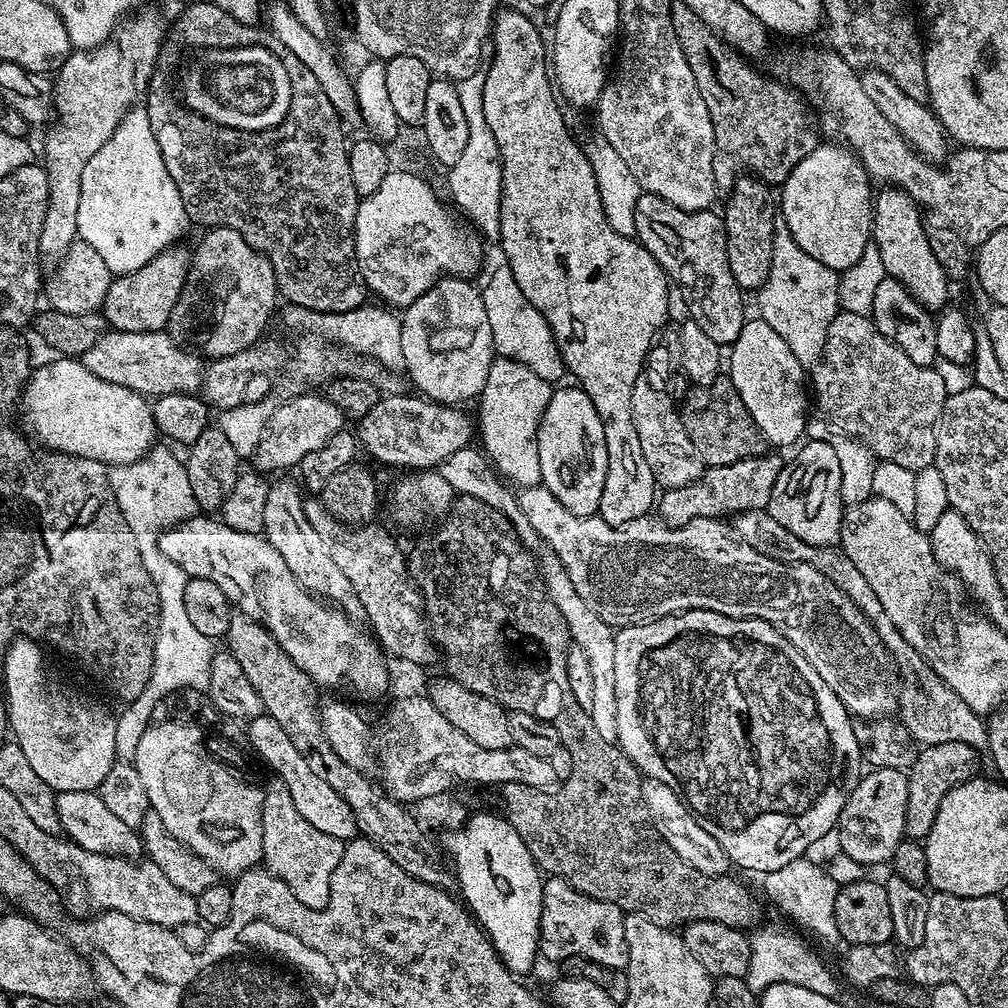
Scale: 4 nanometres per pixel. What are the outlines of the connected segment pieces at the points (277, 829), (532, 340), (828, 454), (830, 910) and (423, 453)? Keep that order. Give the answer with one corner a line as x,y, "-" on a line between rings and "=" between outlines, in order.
275,778
269,781
268,788
263,789
262,802
263,867
286,882
286,886
290,886
290,894
294,894
302,906
324,908
330,902
330,878
334,874
334,866
342,862
345,841
330,838
330,834
310,826
310,822
306,822
306,818
294,810
286,782
=
499,266
488,276
488,281
480,288
480,297
486,306
486,319
490,321
492,347
497,357
514,362
522,362
522,366
534,370
538,378
556,386
566,376
564,359
552,337
546,318
534,306
530,306
530,298
518,290
518,281
508,267
=
809,439
795,449
796,457
785,463
778,474
778,482
774,482
774,490
770,494
770,502
766,509
785,530
800,538
810,546
835,548
840,543
842,518
845,504
842,502
842,466
838,462
838,454
834,454
834,446
828,440
=
801,858
794,862
786,862
786,866
778,866
778,870
763,873
764,892
768,900
780,912
785,912
797,929
805,928
812,936
817,936
824,944
837,943
838,922
834,922
834,898
838,886
834,878
830,878
827,867
815,864
809,858
=
418,394
381,395
370,404
356,426
357,441
376,460
388,466
404,468
400,470
432,470
457,450
471,445
474,438
474,422
463,409
437,404

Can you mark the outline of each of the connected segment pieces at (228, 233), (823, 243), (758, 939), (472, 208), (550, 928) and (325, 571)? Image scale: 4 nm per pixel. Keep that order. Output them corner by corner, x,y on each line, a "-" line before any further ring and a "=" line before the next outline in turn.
217,226
207,229
203,235
196,252
194,248
191,253
186,282
170,314
166,331
185,348
195,350
208,358
238,354
265,335
264,327
276,308
276,300
278,301
274,266
270,266
270,262
261,252
253,250
246,238
238,234
238,230
=
817,143
815,150
806,154
798,166
789,172
782,181
781,192
778,192
778,212
782,217
782,224
786,227
787,235
792,237
810,258
818,258
822,266
830,266
835,272
845,272
866,250
872,238
872,206
874,203
874,188
870,183
867,170
862,162
852,153
852,149
843,143
=
757,927
751,933
748,942
750,946
748,973
743,976
752,992
759,994
775,984
789,984
790,986
806,986
806,990
814,990
814,994
822,994
822,998
841,999
841,981
838,976
838,981
836,981
835,974
820,961
816,953
811,952
795,936
795,934
797,935
795,931
792,933
783,932
780,928
759,928
=
477,74
456,84
458,100
462,102
462,110
466,113
466,146
458,162
448,169
448,192
460,212
469,220
471,227
485,241
499,241
500,211
502,210
502,154
498,150
498,142
494,142
494,134
490,134
490,126
486,126
486,113
482,111
482,90
484,77
=
548,876
544,880
542,894
539,955
553,962
559,962
571,956
581,956
607,968
627,969
625,915
626,913
618,906
605,900
590,898
574,890
562,878
=
284,478
273,479
268,485
266,507
262,509
263,536
270,542
270,546
274,546
274,550
278,550
278,554
282,554
286,566
290,566
290,574
294,574
294,578
302,588
329,605
339,608
352,620
363,621
365,614
362,610
362,602
358,602
358,594
354,594
350,581
330,559
325,544
318,539
314,526
310,526
310,522
306,519
305,499
300,496
301,485
295,479
294,481
280,479

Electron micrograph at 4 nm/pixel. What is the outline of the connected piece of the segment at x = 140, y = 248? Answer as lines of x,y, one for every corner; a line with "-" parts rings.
133,106
106,146
82,170
77,237
94,246
108,269
121,276
146,266
150,258
173,247
187,228
190,221
182,206
182,194
174,186
166,162
162,162
158,142
150,130
147,107

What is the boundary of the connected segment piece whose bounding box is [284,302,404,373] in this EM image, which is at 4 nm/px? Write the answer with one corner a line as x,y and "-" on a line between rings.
365,302
360,307
345,312
312,312
309,308
288,306
285,307
284,320
292,328
304,328
300,330
308,334
322,336
352,352
374,358
391,372
403,373
401,317
387,307
379,307
375,308
371,302

